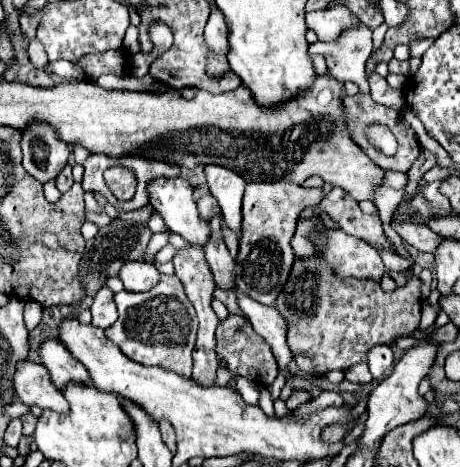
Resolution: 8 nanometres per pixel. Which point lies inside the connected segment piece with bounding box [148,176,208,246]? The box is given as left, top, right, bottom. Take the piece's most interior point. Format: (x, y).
(172, 198)

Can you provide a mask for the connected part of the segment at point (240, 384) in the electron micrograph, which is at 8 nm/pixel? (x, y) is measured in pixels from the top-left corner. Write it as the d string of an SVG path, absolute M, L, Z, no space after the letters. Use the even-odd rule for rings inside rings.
M238 376L238 378L236 378L236 388L238 388L240 396L242 396L246 402L250 402L250 404L256 404L256 406L258 406L260 390L258 390L258 386L256 386L256 384L252 384L248 378L242 378L242 376Z

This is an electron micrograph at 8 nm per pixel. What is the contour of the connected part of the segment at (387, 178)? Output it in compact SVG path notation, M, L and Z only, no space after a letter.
M384 170L384 184L394 190L402 190L408 184L408 176L396 170Z

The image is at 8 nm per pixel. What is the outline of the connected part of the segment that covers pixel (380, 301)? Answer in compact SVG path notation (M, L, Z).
M314 256L312 260L298 260L292 268L288 288L278 296L276 308L288 320L288 346L294 354L308 356L316 366L316 378L330 370L348 370L364 360L368 348L376 344L394 342L412 336L420 324L422 294L420 280L408 278L406 286L396 292L382 292L372 280L340 280L334 272Z

